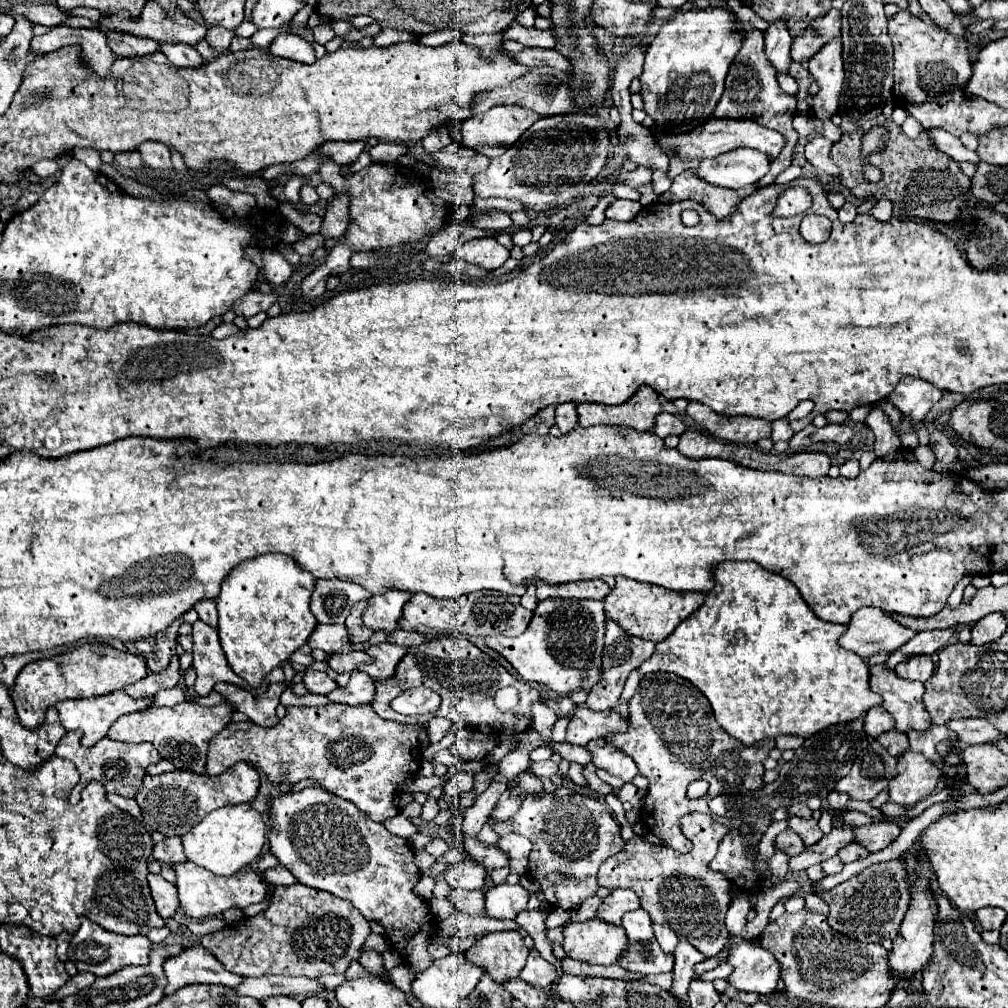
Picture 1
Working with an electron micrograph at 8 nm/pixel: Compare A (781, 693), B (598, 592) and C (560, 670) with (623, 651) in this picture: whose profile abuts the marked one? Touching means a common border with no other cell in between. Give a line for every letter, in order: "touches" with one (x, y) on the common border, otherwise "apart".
A: touches (648, 657)
B: apart
C: touches (602, 657)

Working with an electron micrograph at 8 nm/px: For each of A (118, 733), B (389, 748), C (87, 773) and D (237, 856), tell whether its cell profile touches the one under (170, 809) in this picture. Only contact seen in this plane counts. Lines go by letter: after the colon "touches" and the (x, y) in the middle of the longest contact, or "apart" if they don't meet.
A: touches (190, 771)
B: touches (230, 767)
C: touches (142, 786)
D: touches (211, 812)

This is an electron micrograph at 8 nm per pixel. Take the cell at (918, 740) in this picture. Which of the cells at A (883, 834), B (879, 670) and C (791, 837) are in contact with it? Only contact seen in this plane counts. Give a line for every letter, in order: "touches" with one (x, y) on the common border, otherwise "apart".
A: apart
B: touches (919, 730)
C: apart

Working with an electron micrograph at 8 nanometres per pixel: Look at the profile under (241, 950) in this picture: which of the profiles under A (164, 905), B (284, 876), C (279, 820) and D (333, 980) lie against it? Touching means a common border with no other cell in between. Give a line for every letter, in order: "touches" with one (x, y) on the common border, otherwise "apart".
A: apart
B: touches (286, 884)
C: touches (336, 896)
D: touches (330, 973)

